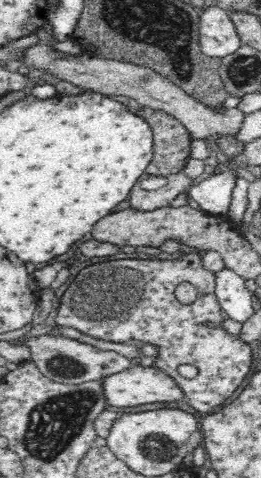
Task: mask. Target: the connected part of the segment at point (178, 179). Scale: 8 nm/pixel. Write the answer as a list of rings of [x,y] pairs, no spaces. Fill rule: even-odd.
[[[184,171],[170,176],[144,173],[136,180],[130,192],[130,206],[144,209],[144,211],[156,210],[170,204],[182,192],[190,191],[193,188],[192,184],[194,184],[194,178],[184,174]]]

